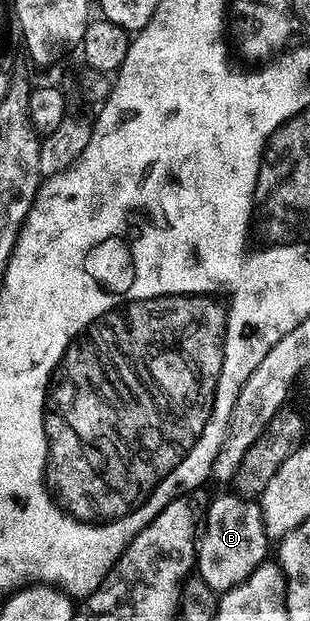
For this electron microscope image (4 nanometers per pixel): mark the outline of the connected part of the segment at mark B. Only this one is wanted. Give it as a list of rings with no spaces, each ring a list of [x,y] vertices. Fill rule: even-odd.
[[[236,492],[224,494],[209,504],[208,515],[202,518],[202,529],[199,531],[196,543],[195,573],[215,592],[229,590],[242,584],[258,567],[264,565],[269,557],[268,545],[270,545],[270,539],[264,530],[259,501],[251,497],[243,497]]]

